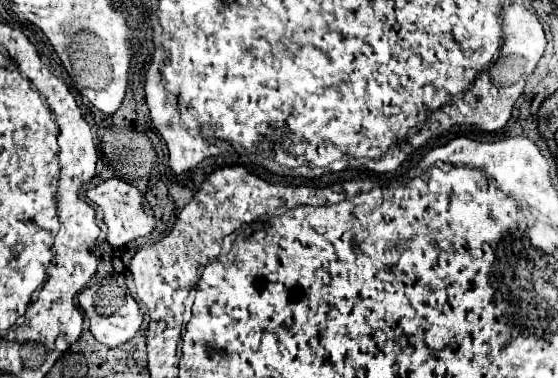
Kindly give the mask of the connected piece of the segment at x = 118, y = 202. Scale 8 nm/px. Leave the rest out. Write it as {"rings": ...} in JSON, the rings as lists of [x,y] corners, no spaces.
{"rings":[[[109,178],[97,184],[95,188],[87,190],[85,194],[93,204],[97,204],[103,210],[103,222],[107,226],[107,242],[111,246],[125,246],[127,242],[147,236],[155,230],[155,216],[151,216],[151,210],[145,206],[145,198],[133,184],[121,178]]]}

